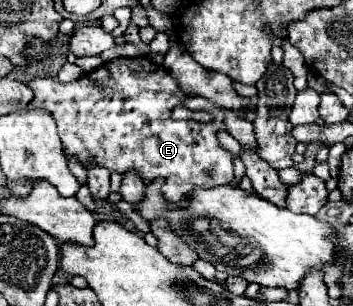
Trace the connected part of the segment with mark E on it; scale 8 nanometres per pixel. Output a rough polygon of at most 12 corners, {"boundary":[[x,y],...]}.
{"boundary":[[146,56],[60,84],[28,82],[64,152],[162,176],[184,206],[234,180],[210,122],[174,120],[186,94]]}

